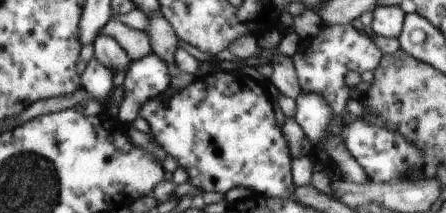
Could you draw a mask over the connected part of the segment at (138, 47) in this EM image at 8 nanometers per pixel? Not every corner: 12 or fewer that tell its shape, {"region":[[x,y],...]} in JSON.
{"region":[[114,16],[101,33],[114,36],[133,62],[154,52],[149,34]]}

